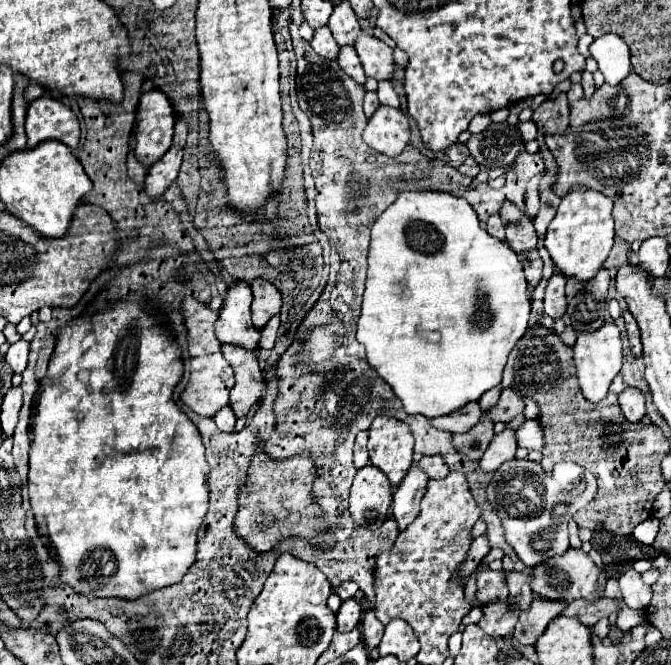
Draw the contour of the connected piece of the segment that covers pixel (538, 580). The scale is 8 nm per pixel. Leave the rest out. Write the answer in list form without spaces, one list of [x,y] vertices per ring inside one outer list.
[[[569,548],[565,554],[553,556],[545,562],[533,566],[529,572],[531,572],[531,582],[529,582],[531,590],[533,590],[533,594],[537,594],[541,598],[551,598],[551,600],[563,600],[563,598],[565,600],[575,600],[575,598],[595,600],[595,598],[599,598],[599,594],[595,594],[599,568],[593,564],[589,554],[585,554],[583,550]]]

